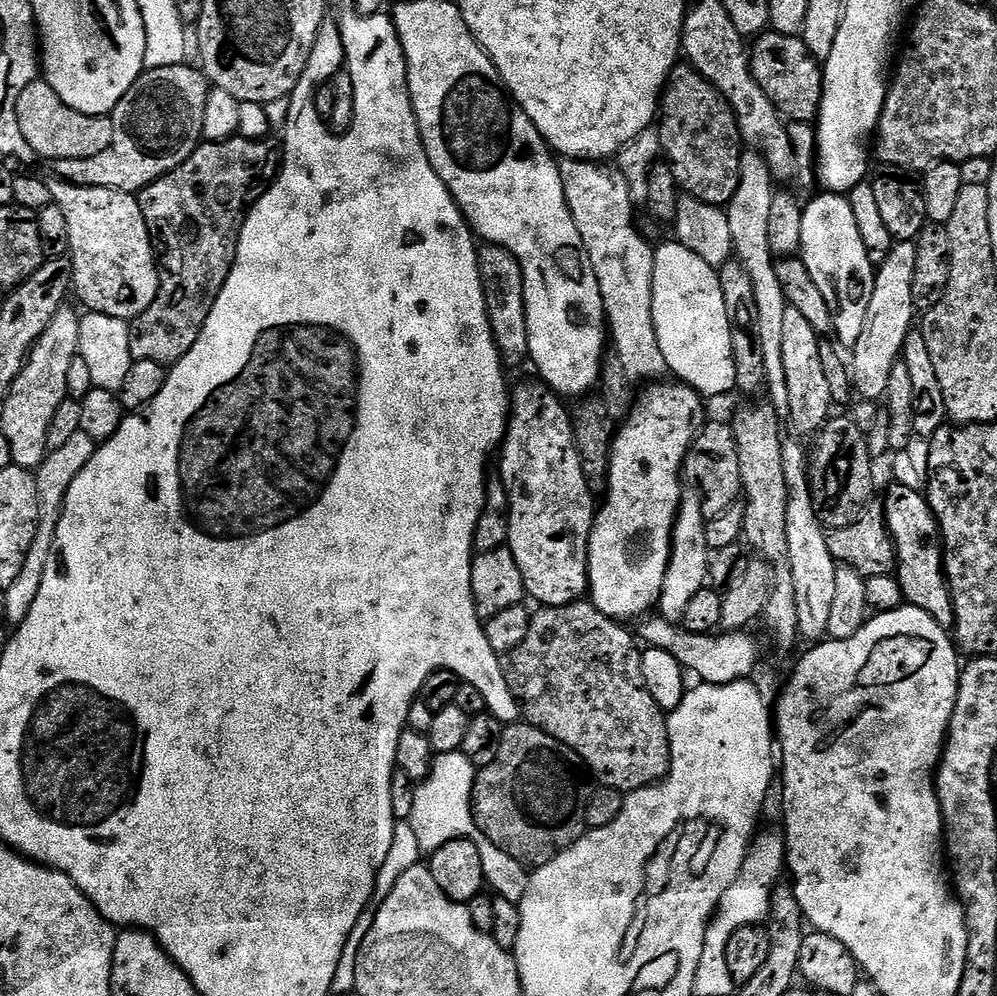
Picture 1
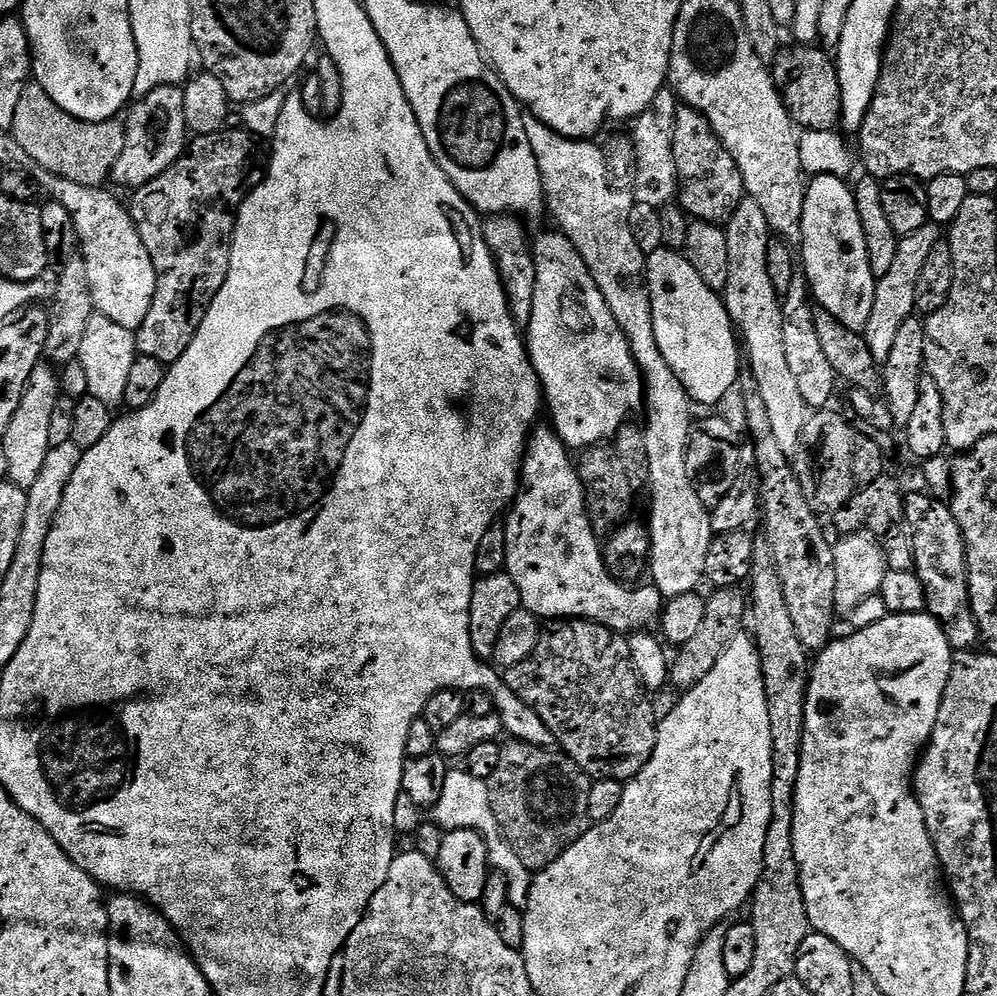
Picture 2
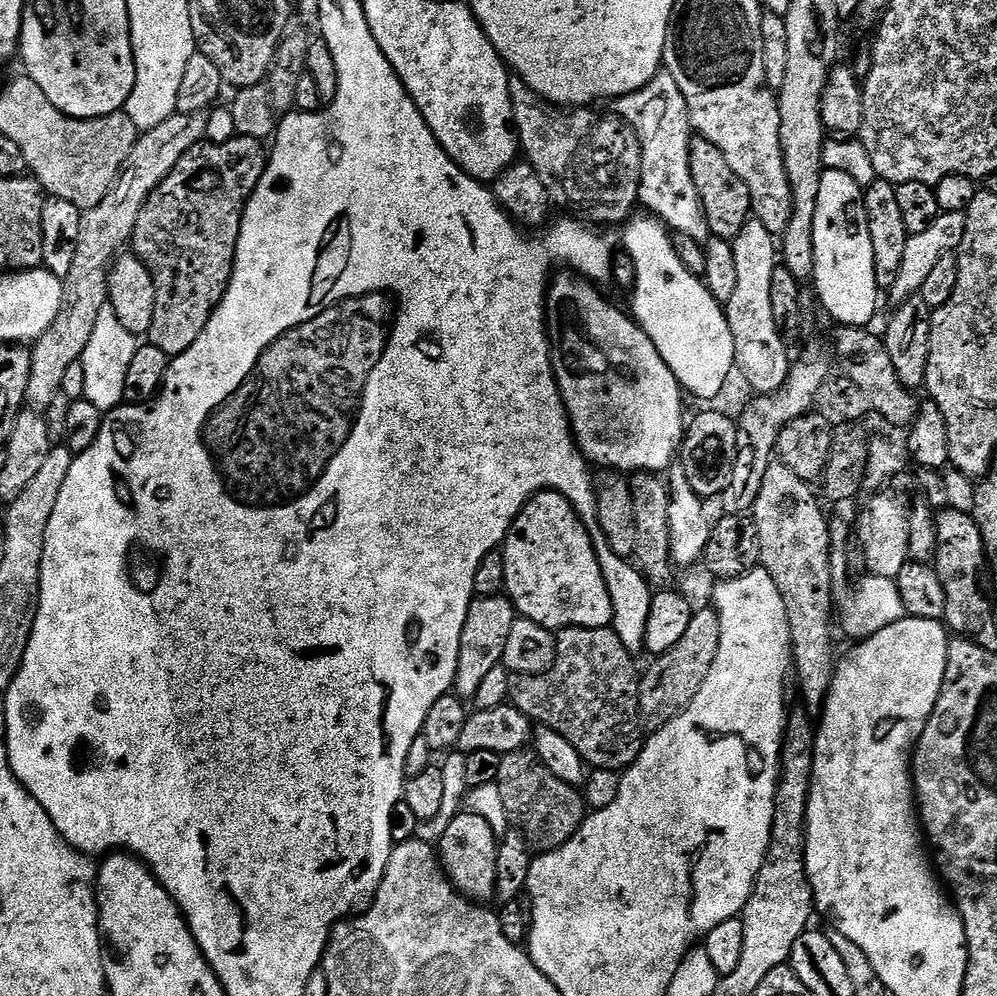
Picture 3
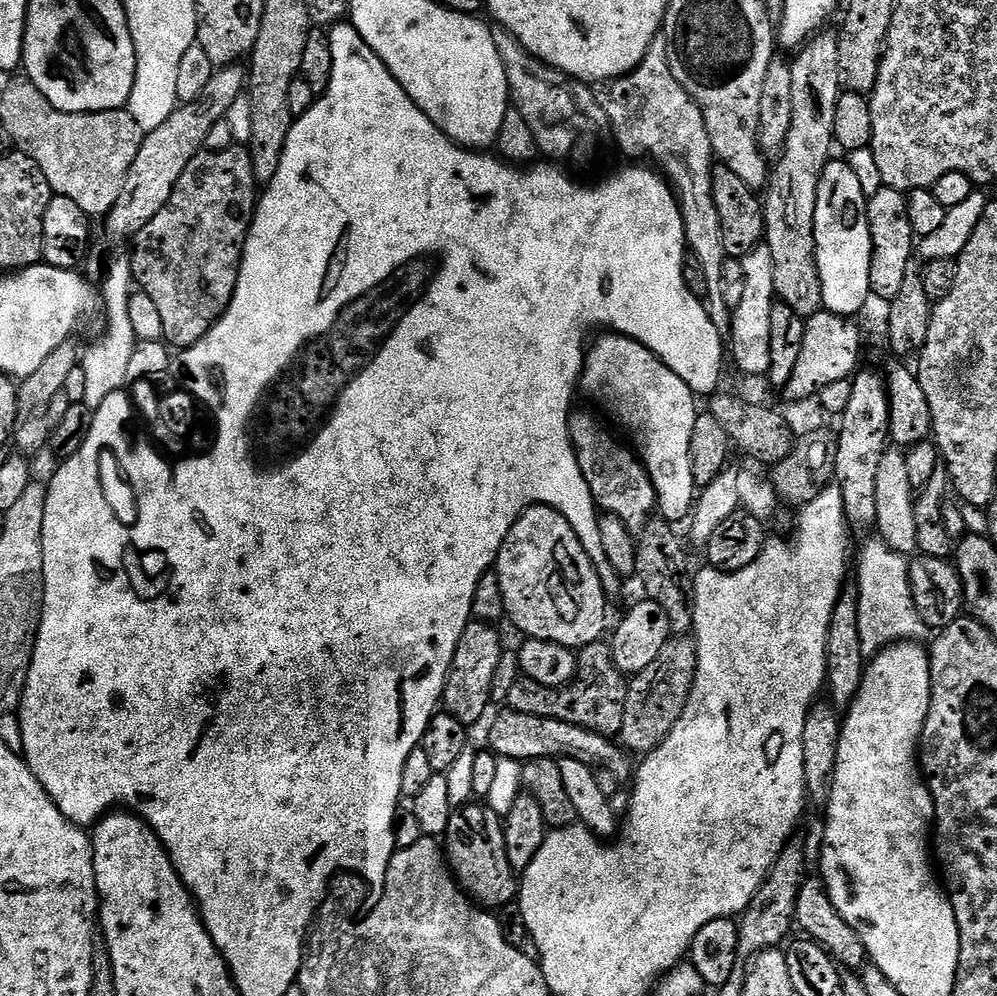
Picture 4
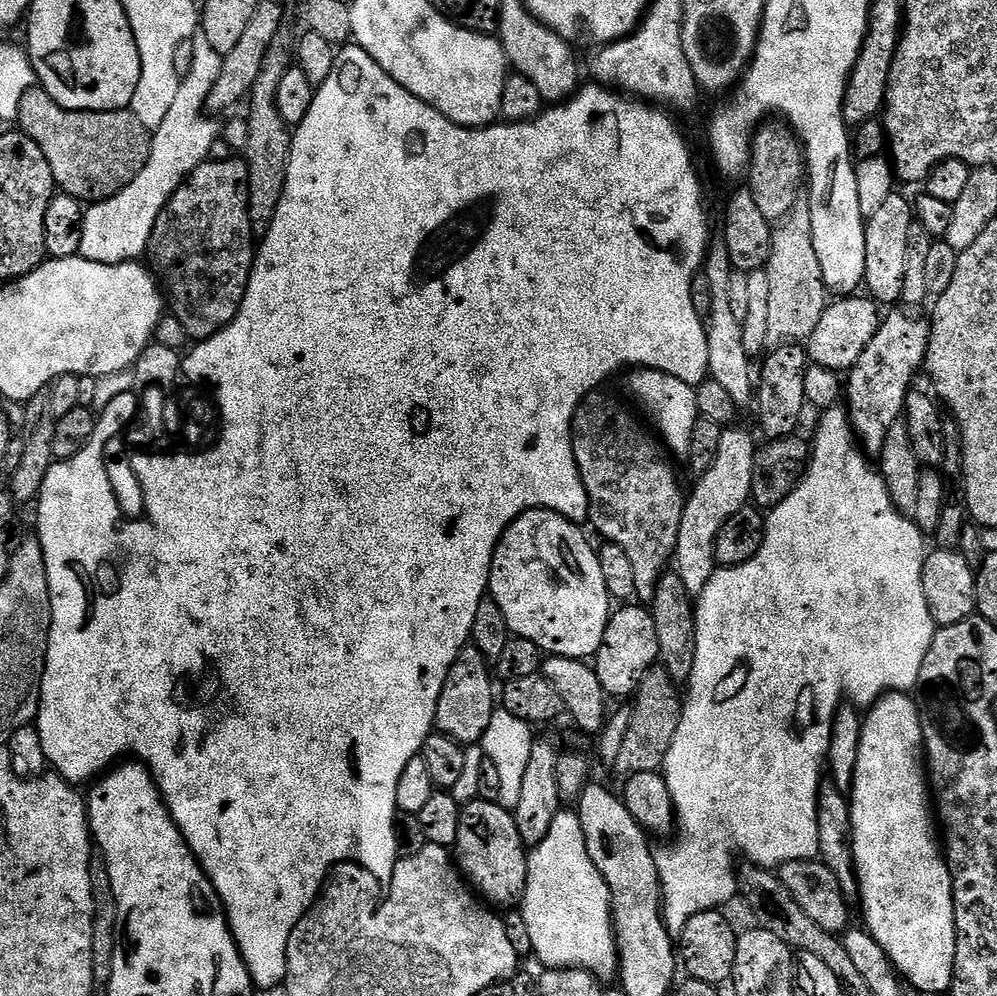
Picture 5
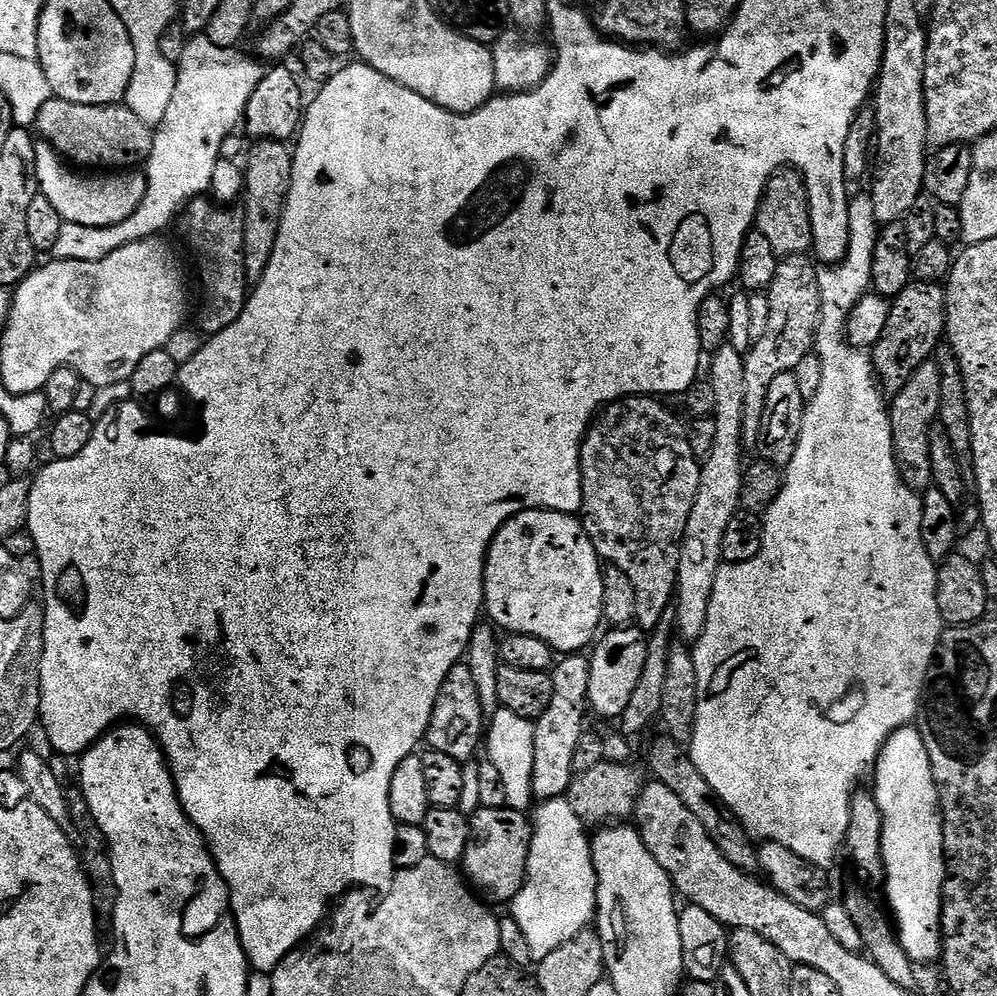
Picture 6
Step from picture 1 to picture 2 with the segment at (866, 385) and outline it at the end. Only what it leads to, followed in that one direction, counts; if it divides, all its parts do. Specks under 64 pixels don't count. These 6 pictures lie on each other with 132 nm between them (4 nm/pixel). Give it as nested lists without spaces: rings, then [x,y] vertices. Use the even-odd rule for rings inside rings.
[[[929,222],[922,226],[922,230],[914,230],[914,234],[903,237],[898,246],[898,254],[894,254],[894,263],[884,276],[876,281],[874,290],[874,306],[870,310],[870,322],[866,322],[862,333],[866,346],[870,348],[870,354],[877,362],[890,358],[890,350],[894,347],[894,338],[901,328],[902,322],[910,318],[916,312],[914,302],[914,290],[918,290],[918,274],[922,274],[922,266],[930,250],[942,239],[942,228],[939,224]]]

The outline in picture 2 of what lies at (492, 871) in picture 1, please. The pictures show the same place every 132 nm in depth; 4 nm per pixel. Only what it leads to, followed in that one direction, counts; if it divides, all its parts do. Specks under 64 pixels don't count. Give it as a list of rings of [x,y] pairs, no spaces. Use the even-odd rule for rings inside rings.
[[[466,770],[459,771],[449,771],[446,786],[442,790],[442,798],[438,798],[435,808],[431,809],[431,819],[433,816],[441,824],[441,829],[444,830],[461,828],[462,830],[480,832],[486,842],[489,865],[495,871],[506,874],[506,882],[510,886],[509,905],[523,910],[528,907],[528,899],[534,879],[533,873],[522,862],[522,858],[518,858],[518,854],[514,854],[514,846],[510,846],[510,842],[504,837],[504,832],[498,826],[498,818],[494,818],[487,780],[474,778],[474,774],[470,774]]]

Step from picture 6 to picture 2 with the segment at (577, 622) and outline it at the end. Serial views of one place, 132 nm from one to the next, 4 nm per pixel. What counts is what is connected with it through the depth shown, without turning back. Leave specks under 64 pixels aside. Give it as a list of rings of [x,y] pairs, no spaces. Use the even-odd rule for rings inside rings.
[[[537,427],[528,438],[528,446],[524,453],[524,463],[520,470],[520,486],[516,493],[516,499],[511,505],[510,511],[507,513],[506,523],[504,524],[504,529],[506,530],[506,562],[504,563],[504,567],[508,576],[514,578],[514,586],[518,586],[521,605],[526,610],[530,610],[533,614],[548,622],[559,622],[565,618],[587,618],[592,620],[595,624],[606,626],[611,632],[619,632],[621,634],[635,634],[651,629],[653,625],[659,621],[660,613],[664,611],[664,601],[666,598],[660,592],[653,591],[651,593],[652,600],[644,600],[642,593],[627,592],[627,590],[620,585],[623,583],[621,583],[617,577],[606,574],[602,544],[592,528],[592,523],[588,517],[588,511],[586,510],[584,487],[580,481],[580,475],[576,473],[576,464],[574,463],[573,457],[571,460],[568,456],[571,456],[570,450],[562,443],[559,434],[551,427]]]

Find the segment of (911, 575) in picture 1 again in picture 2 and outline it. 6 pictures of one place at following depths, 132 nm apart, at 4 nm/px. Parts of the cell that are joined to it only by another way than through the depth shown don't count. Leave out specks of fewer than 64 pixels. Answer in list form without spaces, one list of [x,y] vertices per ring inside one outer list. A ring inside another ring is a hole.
[[[921,490],[905,499],[904,512],[908,515],[908,526],[912,529],[914,570],[922,586],[926,586],[927,615],[933,616],[940,623],[949,646],[956,652],[975,649],[980,644],[980,631],[970,606],[966,546],[951,507]]]

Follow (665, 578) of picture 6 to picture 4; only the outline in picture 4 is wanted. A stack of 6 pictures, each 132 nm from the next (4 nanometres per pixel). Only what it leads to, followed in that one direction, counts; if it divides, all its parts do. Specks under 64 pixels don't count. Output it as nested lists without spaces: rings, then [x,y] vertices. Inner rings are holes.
[[[573,411],[568,418],[568,433],[572,449],[578,458],[582,478],[590,486],[590,494],[601,513],[622,518],[622,522],[633,534],[643,532],[648,521],[657,511],[656,491],[644,468],[644,462],[627,443],[619,444],[604,429],[604,424],[595,416],[597,413]]]

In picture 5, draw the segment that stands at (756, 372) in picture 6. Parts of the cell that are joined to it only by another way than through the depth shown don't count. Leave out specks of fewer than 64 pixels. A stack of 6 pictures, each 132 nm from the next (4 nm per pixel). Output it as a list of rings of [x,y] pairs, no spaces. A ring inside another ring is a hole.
[[[801,198],[794,210],[775,225],[766,271],[770,282],[769,345],[807,341],[814,334],[814,326],[818,326],[826,307],[822,266],[818,262],[818,250],[814,250],[812,211],[807,199]]]

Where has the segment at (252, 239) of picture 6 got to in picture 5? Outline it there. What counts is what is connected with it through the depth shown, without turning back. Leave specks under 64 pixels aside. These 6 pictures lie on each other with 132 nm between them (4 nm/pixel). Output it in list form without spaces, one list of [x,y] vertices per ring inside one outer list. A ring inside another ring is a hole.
[[[273,46],[268,51],[266,62],[262,62],[262,70],[258,74],[258,82],[254,82],[246,100],[249,142],[242,152],[248,162],[248,209],[250,210],[252,230],[256,234],[268,231],[270,222],[278,210],[278,202],[282,202],[294,135],[293,129],[282,118],[280,107],[276,101],[278,90],[282,86],[282,78],[286,78],[290,67],[288,52],[280,47]]]

